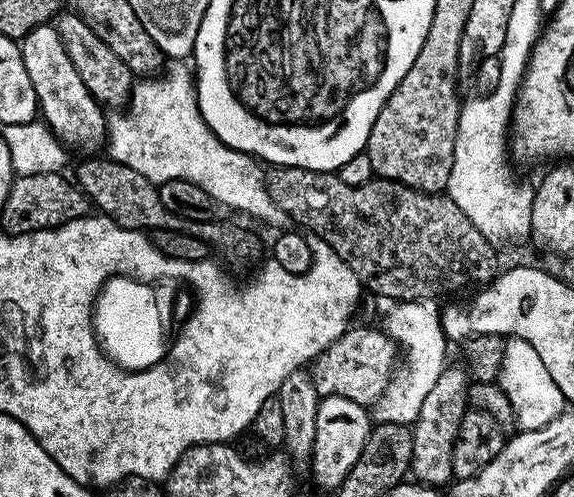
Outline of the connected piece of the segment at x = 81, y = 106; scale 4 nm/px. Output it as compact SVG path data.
M52 24L35 27L19 44L23 67L27 67L31 87L35 87L44 124L66 146L101 145L106 140L106 114L101 114L102 106L89 94L83 79L79 79L79 71L75 71L56 28Z

